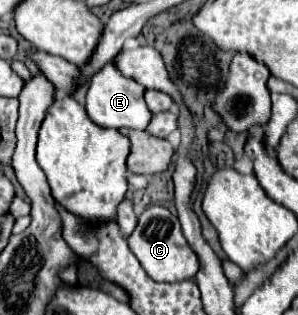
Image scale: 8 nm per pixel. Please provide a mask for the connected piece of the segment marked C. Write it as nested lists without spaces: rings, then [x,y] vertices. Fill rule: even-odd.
[[[151,204],[143,210],[137,228],[129,236],[129,248],[155,282],[183,282],[199,272],[199,256],[189,246],[181,232],[179,218],[173,216],[165,206]]]

